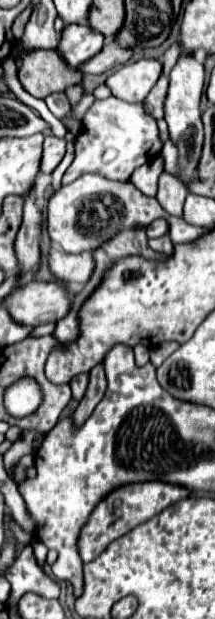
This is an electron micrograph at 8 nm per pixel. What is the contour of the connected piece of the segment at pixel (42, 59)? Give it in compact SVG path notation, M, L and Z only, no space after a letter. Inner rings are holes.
M54 50L28 54L18 68L18 80L24 90L36 98L46 98L54 92L64 92L68 86L82 82L82 72L66 64Z

